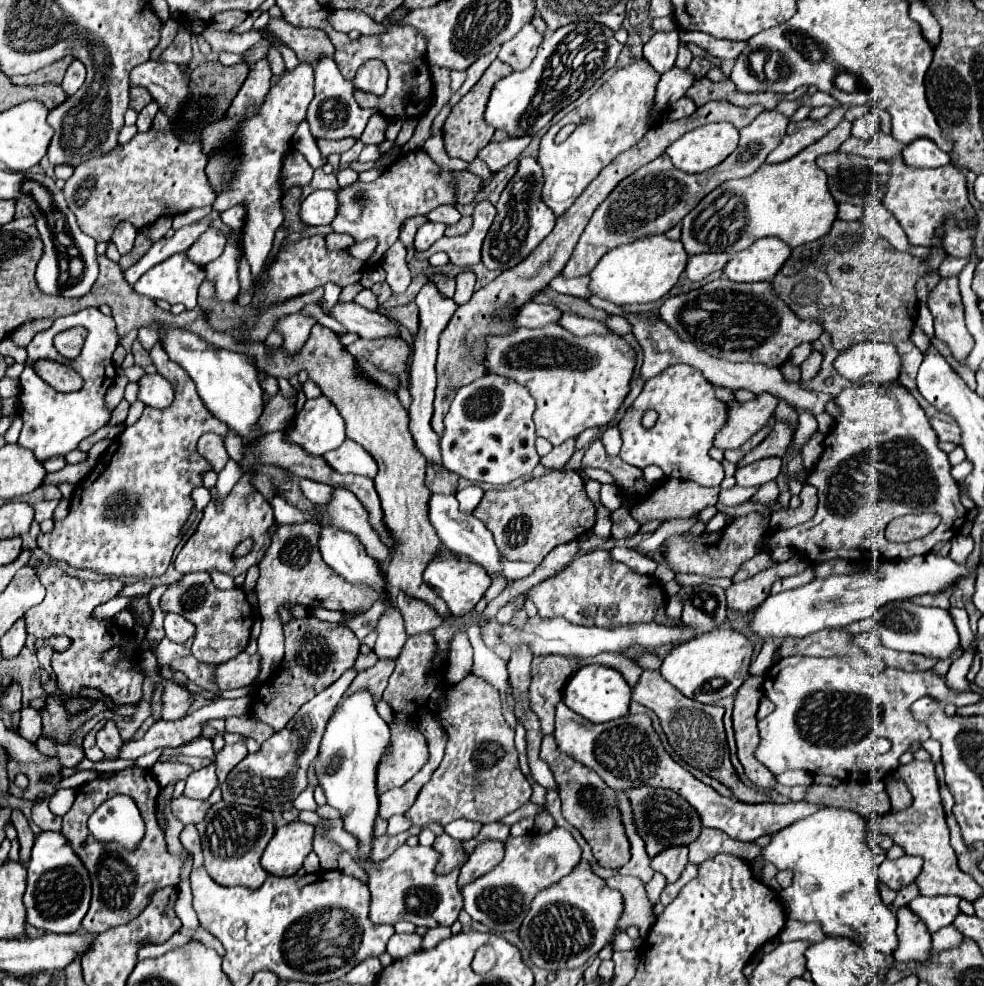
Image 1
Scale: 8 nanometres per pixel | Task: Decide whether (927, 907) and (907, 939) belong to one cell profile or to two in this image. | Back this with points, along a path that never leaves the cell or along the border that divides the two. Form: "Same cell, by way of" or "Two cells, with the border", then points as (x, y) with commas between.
Two cells, with the border (907, 906), (922, 922), (924, 922), (924, 924), (926, 924), (926, 926), (928, 927), (929, 935), (931, 935)

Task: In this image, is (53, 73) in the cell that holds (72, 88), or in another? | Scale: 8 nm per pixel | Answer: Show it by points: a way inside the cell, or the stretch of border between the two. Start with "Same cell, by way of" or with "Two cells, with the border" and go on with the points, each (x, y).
Two cells, with the border (60, 85), (62, 83), (63, 77), (65, 76), (66, 70), (68, 69), (68, 66), (70, 66), (74, 58)

